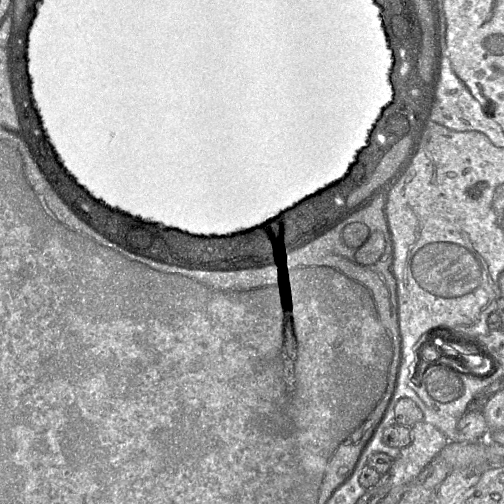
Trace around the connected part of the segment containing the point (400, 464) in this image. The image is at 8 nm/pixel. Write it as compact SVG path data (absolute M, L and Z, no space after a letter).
M424 420L410 427L411 442L400 449L390 469L374 486L383 496L395 487L415 481L424 467L445 447L447 437Z

